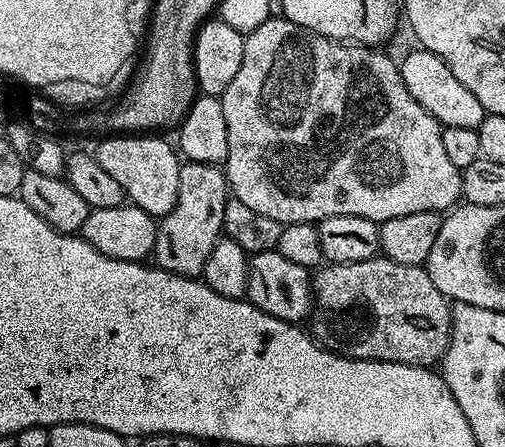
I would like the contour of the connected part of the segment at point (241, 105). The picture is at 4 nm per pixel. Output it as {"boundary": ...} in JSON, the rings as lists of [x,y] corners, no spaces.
{"boundary":[[[269,18],[262,22],[262,26],[258,26],[258,30],[247,33],[242,50],[242,66],[238,66],[234,82],[230,82],[230,86],[226,86],[224,93],[219,96],[228,127],[228,157],[222,167],[228,178],[231,195],[250,206],[250,210],[254,210],[259,216],[274,218],[282,226],[298,222],[316,224],[335,216],[357,216],[383,222],[402,214],[443,213],[451,209],[461,199],[461,169],[456,168],[450,158],[446,158],[440,133],[442,125],[426,109],[418,106],[418,102],[414,102],[414,94],[410,94],[410,90],[406,90],[406,82],[402,82],[399,63],[380,51],[384,50],[376,46],[331,40],[313,32],[302,34],[298,25],[283,18]]]}

